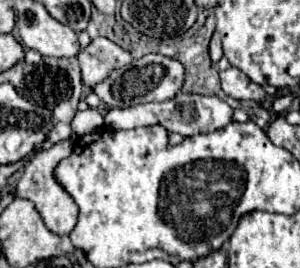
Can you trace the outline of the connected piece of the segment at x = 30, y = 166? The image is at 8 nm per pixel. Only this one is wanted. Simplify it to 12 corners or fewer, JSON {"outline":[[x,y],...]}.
{"outline":[[56,143],[24,163],[16,195],[30,199],[46,227],[68,235],[78,205],[54,175],[72,153]]}

